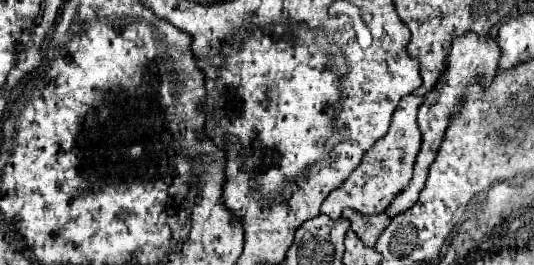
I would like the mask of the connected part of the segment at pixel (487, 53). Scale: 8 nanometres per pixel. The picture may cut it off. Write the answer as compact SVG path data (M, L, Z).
M464 33L464 35L458 35L458 37L452 39L450 53L446 57L446 69L440 75L440 81L432 87L432 91L428 95L424 95L424 101L418 109L418 127L422 131L422 147L420 147L420 153L416 157L414 175L412 175L412 181L408 183L408 189L404 189L404 193L398 193L392 201L392 205L388 205L386 213L390 217L398 215L404 209L410 209L416 203L418 193L424 187L424 181L426 181L426 175L428 175L428 165L434 161L436 151L440 147L440 141L444 137L444 131L448 127L448 117L452 113L456 113L456 105L460 103L460 97L464 95L464 89L472 79L482 77L486 83L492 81L492 77L498 71L498 57L500 57L498 41L492 39L490 35L476 37L476 33Z

